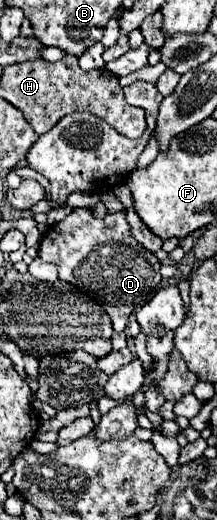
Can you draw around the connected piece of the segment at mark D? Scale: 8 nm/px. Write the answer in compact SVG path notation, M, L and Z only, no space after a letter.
M78 207L42 235L38 255L42 261L58 267L58 277L62 281L86 291L94 301L102 303L116 333L126 329L130 313L152 299L162 281L160 261L134 239L126 221L126 211L96 217L92 209Z

